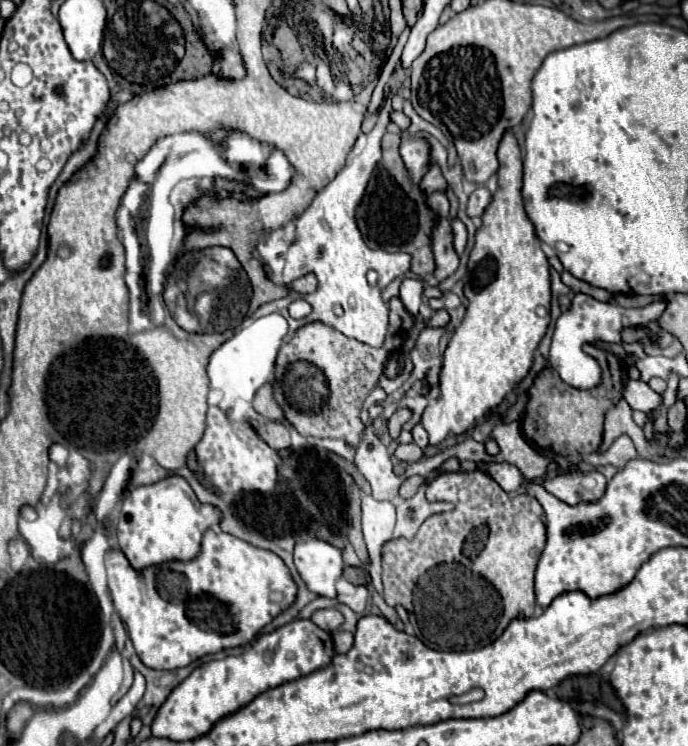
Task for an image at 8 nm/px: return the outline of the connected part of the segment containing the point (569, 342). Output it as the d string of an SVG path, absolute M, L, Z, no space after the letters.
M576 293L568 311L564 311L558 321L556 321L556 329L552 335L552 347L549 351L549 363L558 373L563 381L572 387L578 389L592 389L600 383L602 372L594 358L583 352L582 345L588 341L608 341L608 343L620 343L620 333L626 327L648 327L652 325L662 311L666 309L668 303L668 295L664 295L664 301L654 301L646 307L638 307L638 309L624 309L616 303L602 303L590 295L584 293Z

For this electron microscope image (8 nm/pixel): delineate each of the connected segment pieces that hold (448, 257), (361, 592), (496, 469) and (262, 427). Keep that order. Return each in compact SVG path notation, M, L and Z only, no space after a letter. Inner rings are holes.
M440 219L434 227L434 233L432 233L432 251L434 251L434 257L436 257L436 279L442 281L446 279L450 273L456 271L460 259L452 247L452 227L450 227L450 219Z
M358 585L358 591L356 591L354 595L348 595L348 597L344 595L344 597L338 597L336 601L346 603L352 611L364 611L366 599L368 599L368 589L366 589L366 585Z
M490 463L490 465L482 465L490 471L492 479L504 489L504 491L514 491L518 489L520 483L526 483L520 475L520 471L514 467L514 465L508 465L508 463Z
M264 421L264 423L252 423L256 433L272 447L272 449L286 449L290 447L290 431L282 423L276 421Z

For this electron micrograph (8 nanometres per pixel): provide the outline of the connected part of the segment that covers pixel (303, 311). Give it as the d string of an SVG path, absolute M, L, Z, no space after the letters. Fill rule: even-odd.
M296 299L296 301L288 307L288 311L290 311L290 317L292 317L292 319L304 319L304 317L308 317L308 313L312 313L312 307L310 307L304 299Z

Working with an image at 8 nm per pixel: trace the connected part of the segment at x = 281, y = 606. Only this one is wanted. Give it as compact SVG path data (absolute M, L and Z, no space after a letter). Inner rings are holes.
M218 529L206 531L200 555L194 561L170 561L136 573L130 567L128 559L118 549L112 549L106 555L106 569L114 607L126 623L126 631L134 643L138 657L146 667L160 671L174 671L190 665L192 661L208 653L254 643L260 631L268 623L272 623L274 617L282 615L296 601L298 595L298 587L288 573L288 567L276 553L258 549Z

